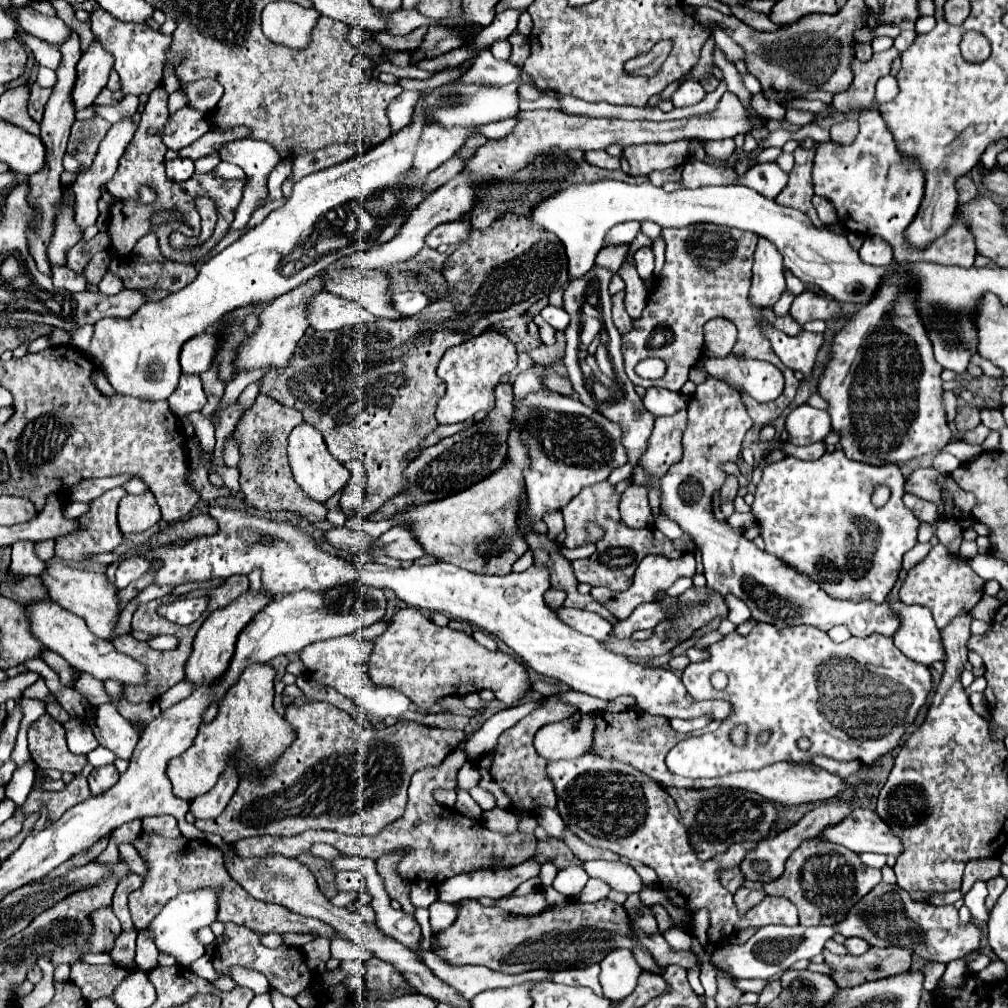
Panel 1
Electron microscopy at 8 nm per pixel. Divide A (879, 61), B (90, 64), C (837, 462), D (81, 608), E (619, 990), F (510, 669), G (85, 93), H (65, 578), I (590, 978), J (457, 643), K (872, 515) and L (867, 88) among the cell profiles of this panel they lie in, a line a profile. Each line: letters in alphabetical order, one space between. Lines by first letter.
A L
B G
C K
D H
E
F J
I

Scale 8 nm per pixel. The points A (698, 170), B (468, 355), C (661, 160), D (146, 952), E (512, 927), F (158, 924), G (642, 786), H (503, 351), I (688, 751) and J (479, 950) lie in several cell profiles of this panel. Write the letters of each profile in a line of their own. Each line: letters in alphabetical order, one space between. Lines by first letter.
A
B H
C
D
E J
F
G
I

